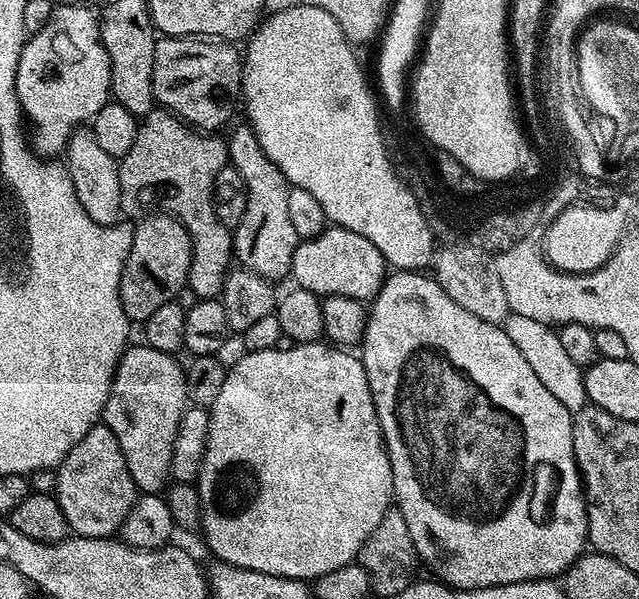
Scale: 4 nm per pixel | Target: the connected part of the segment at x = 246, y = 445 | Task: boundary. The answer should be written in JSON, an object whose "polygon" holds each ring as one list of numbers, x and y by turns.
{"polygon":[[295,343,287,347,291,349,283,348,247,352,239,363,228,368,225,384,215,402,209,406,209,435,197,482,201,534,207,540,216,562,224,561,233,567,245,567,249,571,261,571,265,575,292,577,298,581,310,582,329,571,337,571,337,567,350,565,358,558,365,539,373,535,385,511,392,508,395,484,387,447,383,444,383,432,377,419,375,400,362,360,356,354,354,357,351,354,354,352,346,348,332,347,327,343]]}

